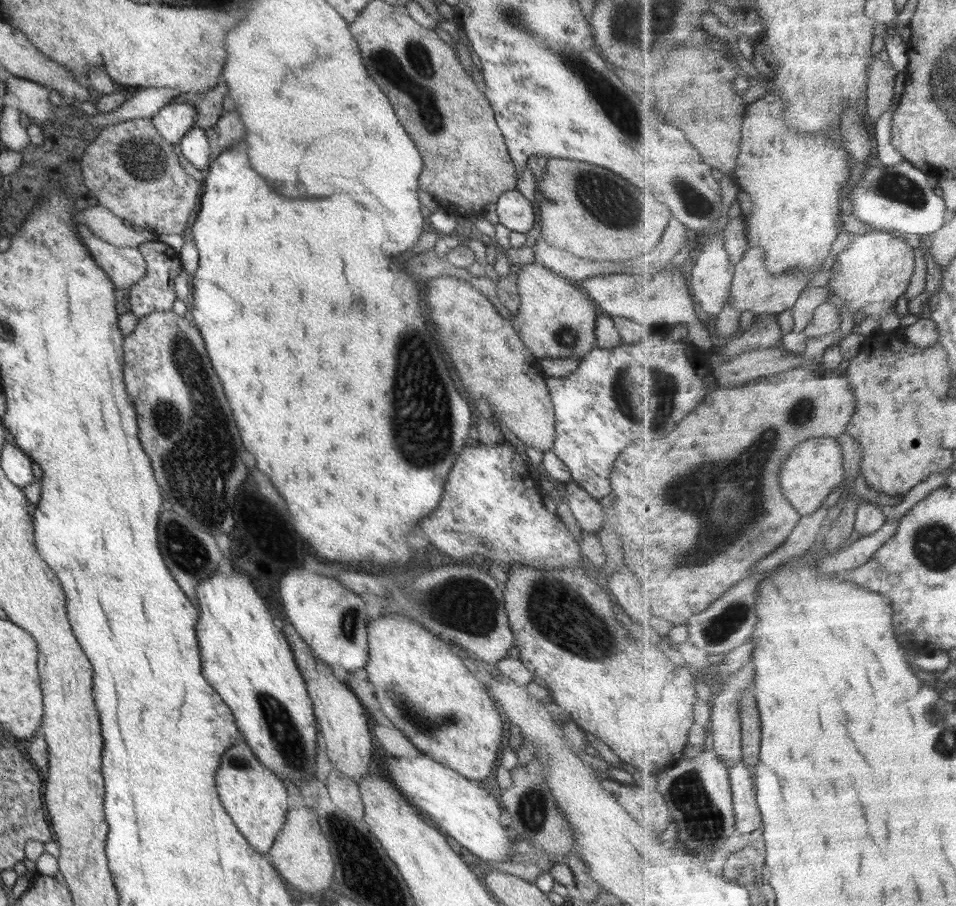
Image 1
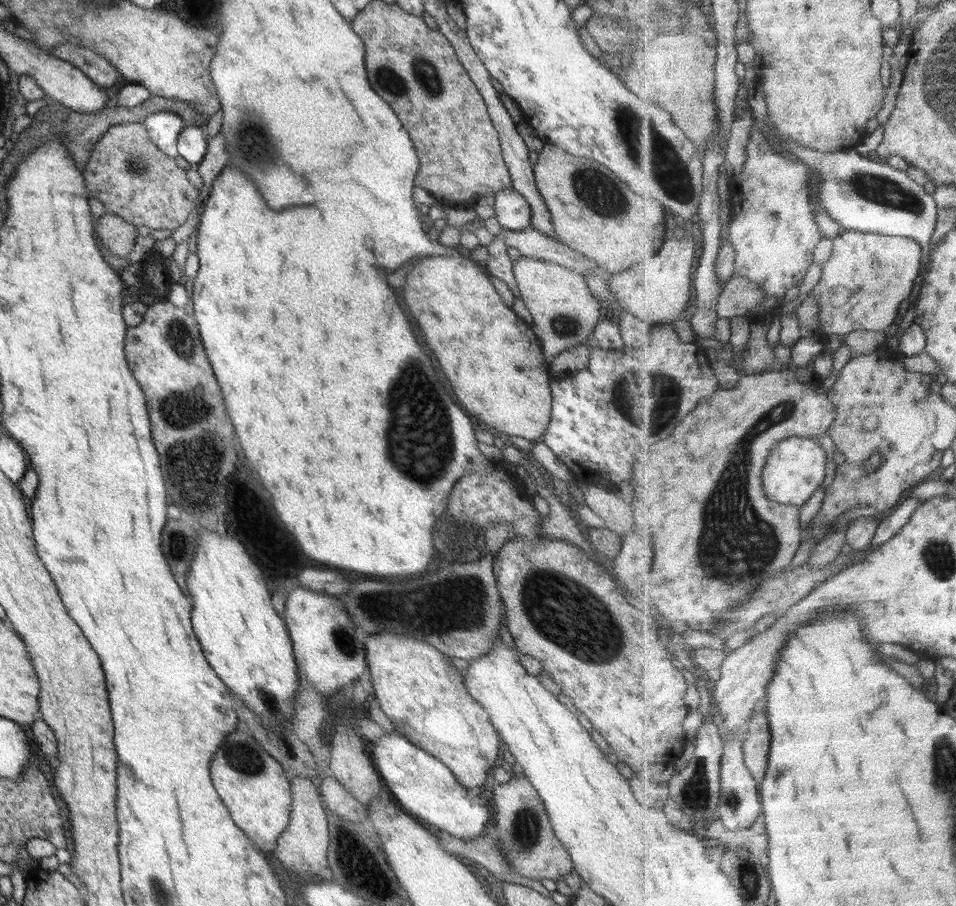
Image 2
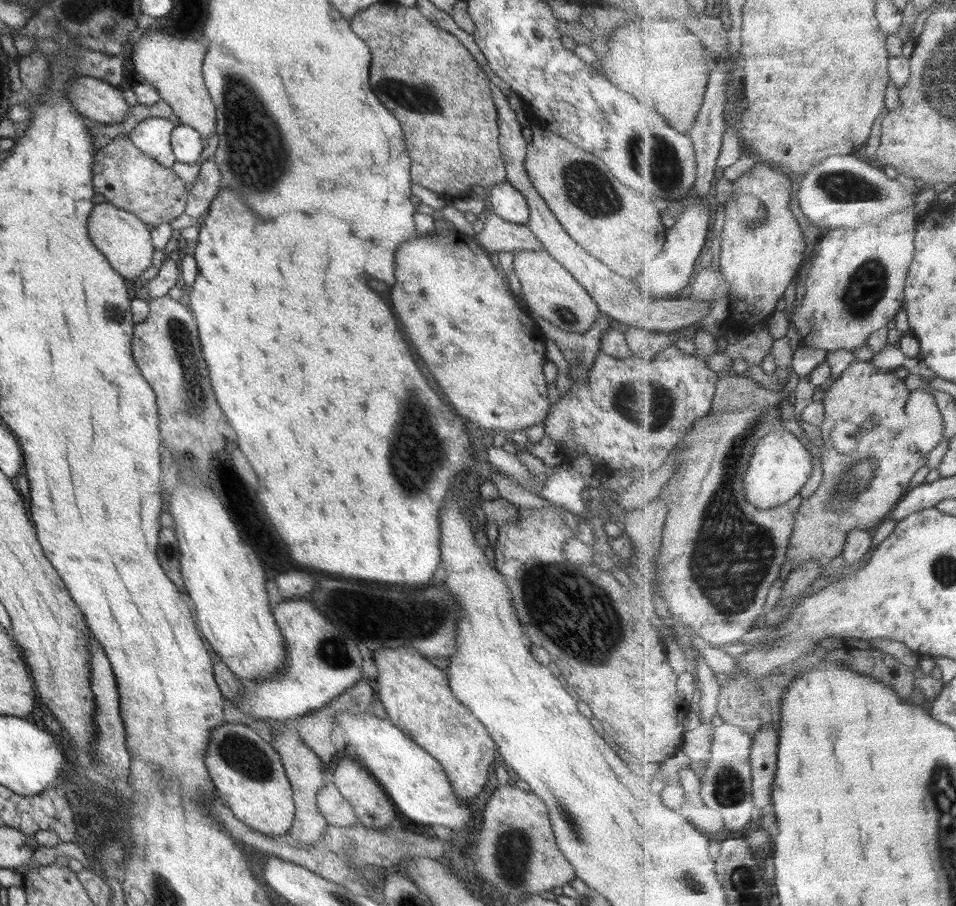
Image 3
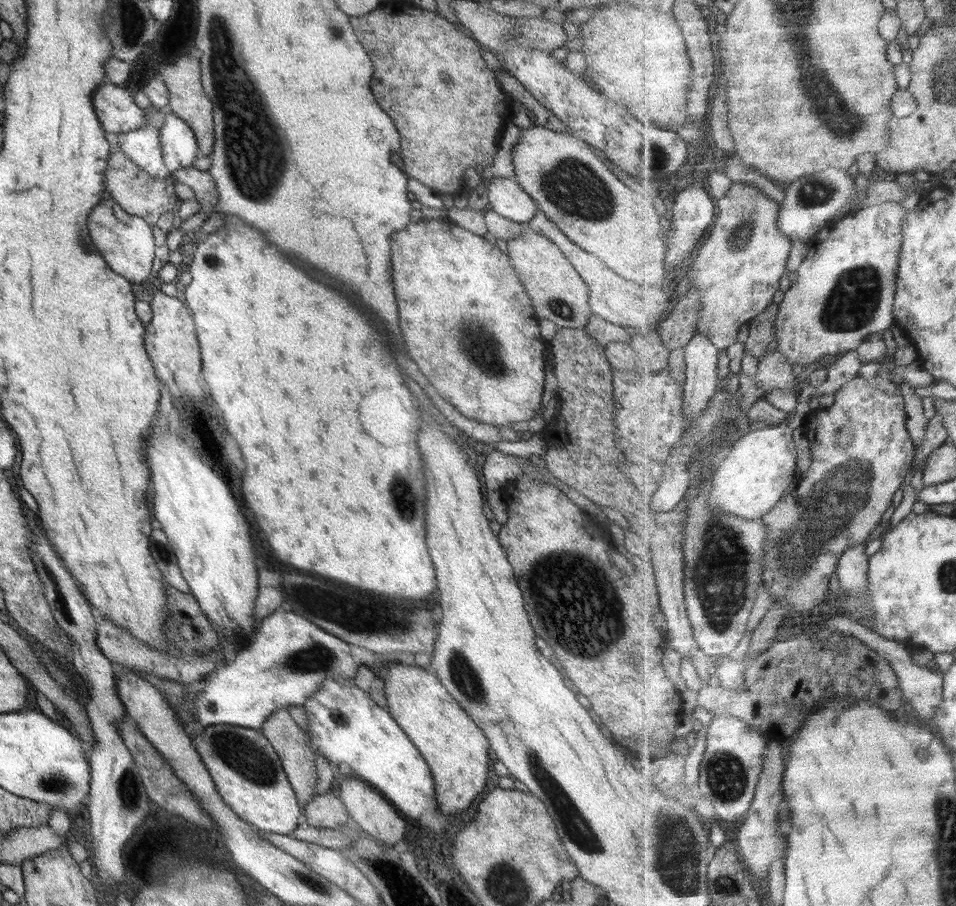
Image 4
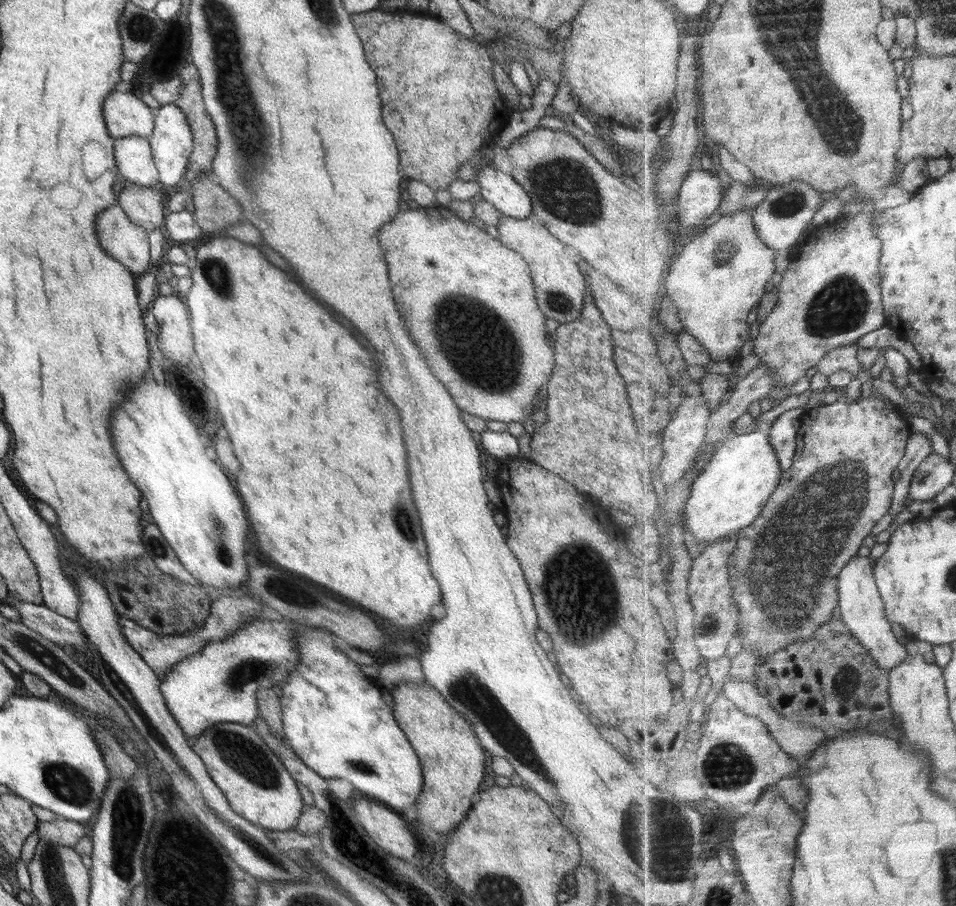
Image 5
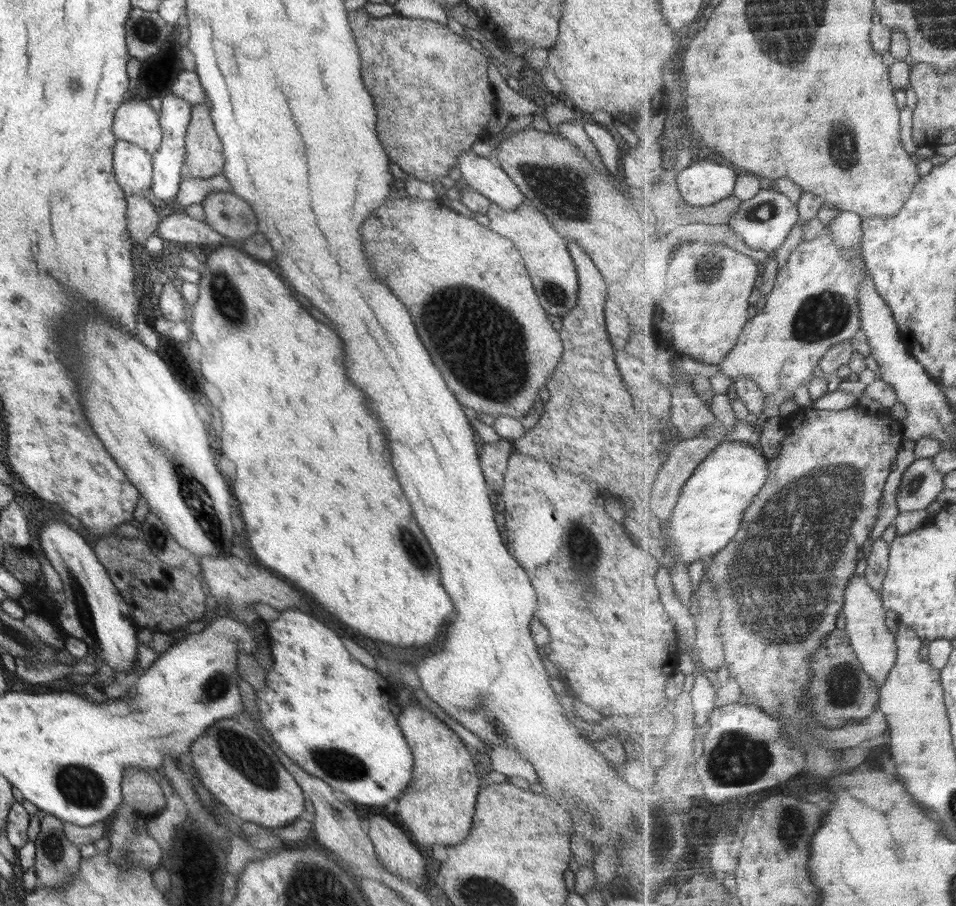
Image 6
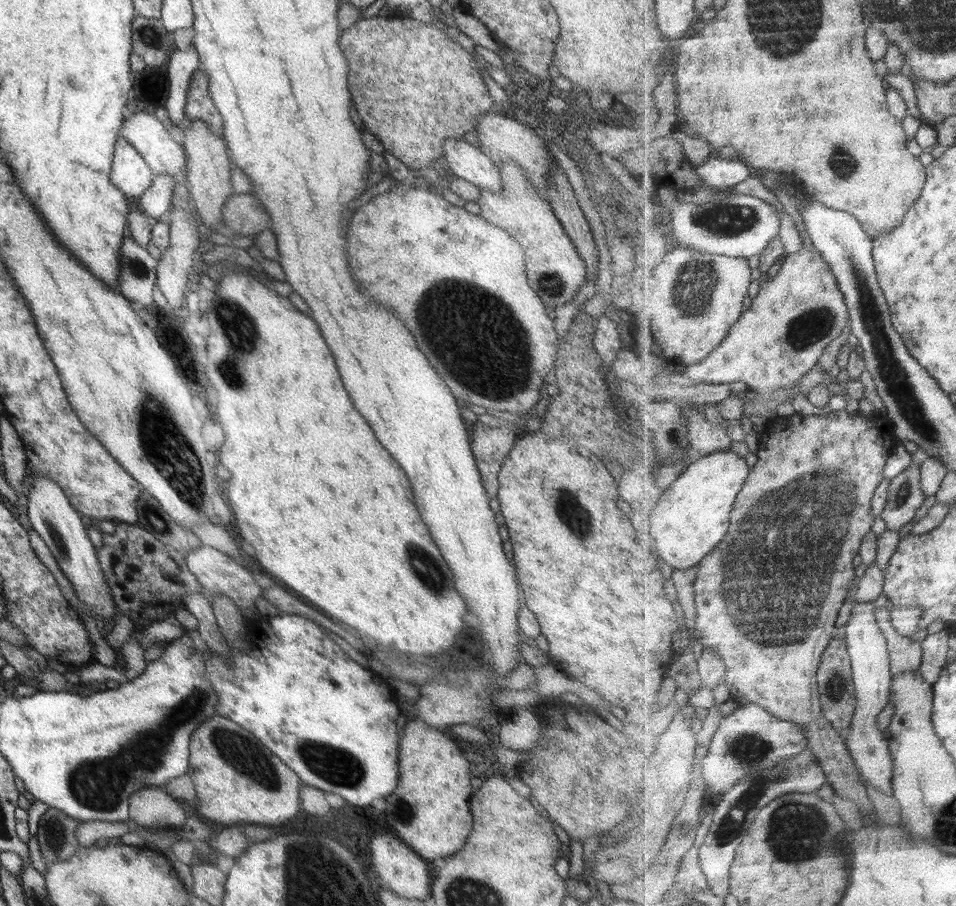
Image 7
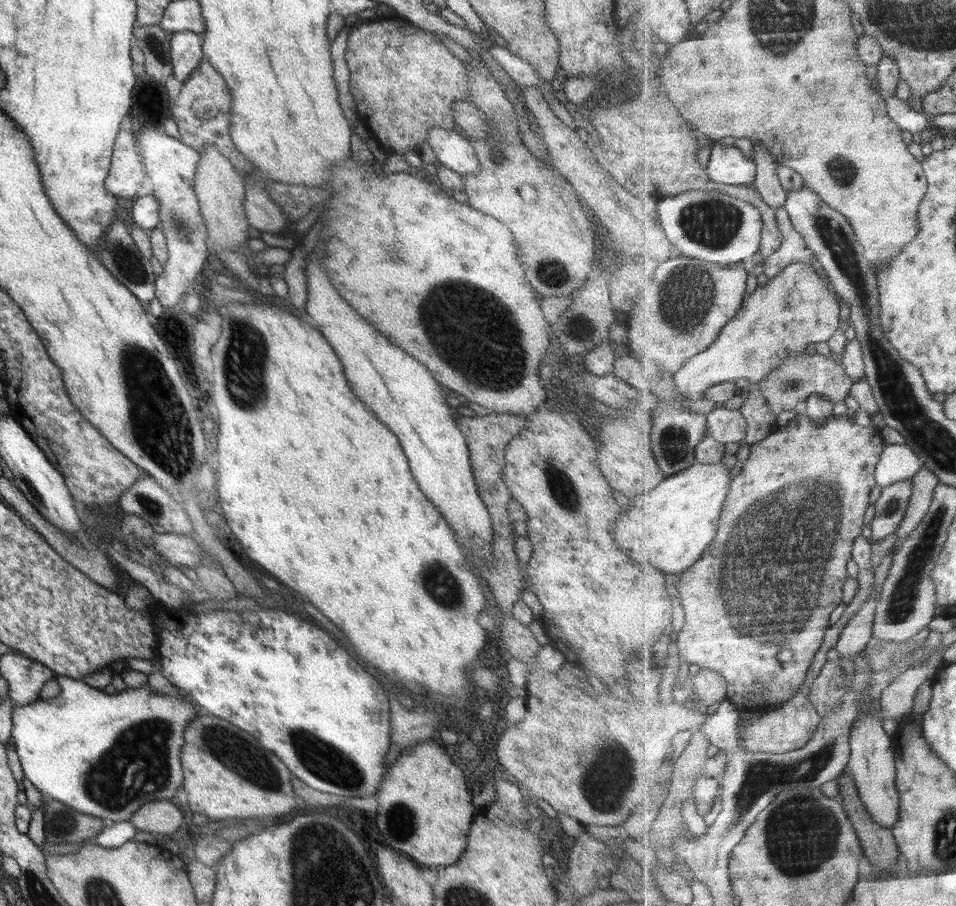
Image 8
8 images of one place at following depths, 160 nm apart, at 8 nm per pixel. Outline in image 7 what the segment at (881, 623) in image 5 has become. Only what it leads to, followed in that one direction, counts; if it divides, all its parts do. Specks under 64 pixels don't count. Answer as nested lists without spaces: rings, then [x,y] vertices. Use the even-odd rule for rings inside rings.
[[[857,603],[852,608],[844,628],[845,641],[852,658],[857,697],[856,713],[846,743],[854,761],[862,770],[863,780],[867,786],[874,786],[879,792],[893,795],[894,753],[890,749],[888,732],[878,727],[878,716],[890,702],[894,677],[891,670],[890,648],[883,631],[879,628],[874,611],[873,604]]]

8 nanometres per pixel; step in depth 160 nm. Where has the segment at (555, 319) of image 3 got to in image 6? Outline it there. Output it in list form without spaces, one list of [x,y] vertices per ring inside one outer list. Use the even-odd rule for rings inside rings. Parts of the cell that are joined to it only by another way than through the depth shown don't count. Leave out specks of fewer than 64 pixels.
[[[490,203],[486,216],[489,218],[488,228],[510,240],[521,255],[541,308],[551,316],[562,317],[569,312],[576,305],[578,278],[565,238],[555,232],[550,222],[530,205],[507,212]]]

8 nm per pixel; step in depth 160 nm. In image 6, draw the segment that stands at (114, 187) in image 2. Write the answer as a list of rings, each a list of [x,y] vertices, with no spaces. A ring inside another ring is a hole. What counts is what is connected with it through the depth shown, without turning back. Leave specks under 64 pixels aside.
[[[126,194],[126,229],[130,240],[143,244],[150,234],[157,231],[161,219],[155,213],[153,204],[142,194]]]

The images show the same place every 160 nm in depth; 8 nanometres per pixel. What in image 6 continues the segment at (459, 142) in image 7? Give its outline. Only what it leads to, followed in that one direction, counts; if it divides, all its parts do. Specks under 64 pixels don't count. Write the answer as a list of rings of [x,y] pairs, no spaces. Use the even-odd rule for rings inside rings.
[[[469,150],[458,156],[462,185],[490,200],[492,205],[511,212],[527,202],[513,181],[492,159],[481,157]]]

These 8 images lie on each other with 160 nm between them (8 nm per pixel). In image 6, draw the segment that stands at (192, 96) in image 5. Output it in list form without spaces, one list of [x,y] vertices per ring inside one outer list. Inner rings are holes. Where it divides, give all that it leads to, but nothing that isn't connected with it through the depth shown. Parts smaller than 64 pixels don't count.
[[[207,103],[190,105],[190,119],[184,140],[186,153],[184,154],[182,180],[193,177],[206,179],[222,172],[224,158],[222,144],[213,129],[210,119],[210,107]]]

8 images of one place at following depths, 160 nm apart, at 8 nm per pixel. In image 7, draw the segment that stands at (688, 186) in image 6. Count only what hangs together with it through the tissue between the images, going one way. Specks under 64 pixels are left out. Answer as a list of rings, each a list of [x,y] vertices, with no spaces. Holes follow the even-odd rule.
[[[717,155],[706,160],[707,166],[698,166],[698,176],[718,190],[728,190],[736,184],[741,184],[755,174],[748,163],[738,158],[725,160]]]

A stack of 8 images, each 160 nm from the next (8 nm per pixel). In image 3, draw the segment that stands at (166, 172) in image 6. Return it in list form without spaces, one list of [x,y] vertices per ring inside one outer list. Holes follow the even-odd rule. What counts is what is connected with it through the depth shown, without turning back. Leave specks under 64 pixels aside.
[[[176,124],[171,131],[170,145],[174,160],[180,163],[198,163],[199,153],[205,146],[205,142],[199,134],[189,126]]]

